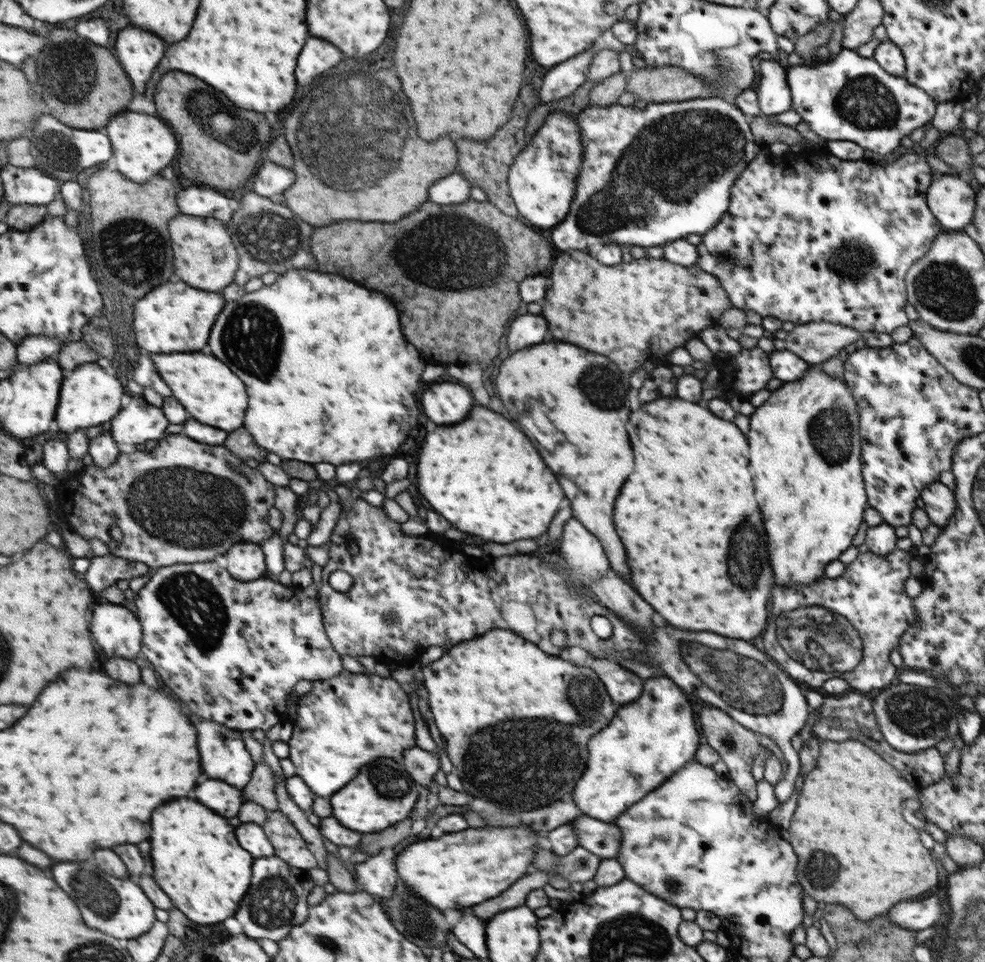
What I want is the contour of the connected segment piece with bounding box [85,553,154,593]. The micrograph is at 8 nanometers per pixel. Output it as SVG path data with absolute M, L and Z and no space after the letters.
M111 553L102 557L96 556L90 560L90 564L91 568L85 576L91 588L95 588L99 593L116 585L119 580L129 582L132 578L146 575L154 570L148 564L135 564Z

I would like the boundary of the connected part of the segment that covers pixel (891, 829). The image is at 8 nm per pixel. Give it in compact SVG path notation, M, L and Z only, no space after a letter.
M847 740L847 742L819 742L817 764L805 776L805 782L801 784L801 790L799 790L799 796L797 796L797 806L795 806L795 812L793 812L791 822L789 822L789 830L785 831L789 836L787 840L790 840L791 844L795 844L795 852L799 852L799 884L803 884L802 887L807 890L807 896L810 896L815 901L819 900L819 902L843 904L843 906L847 906L850 909L855 917L861 921L867 921L874 919L880 914L883 915L889 910L889 906L893 906L893 902L919 896L919 894L927 892L929 888L933 888L937 884L937 866L935 866L935 862L931 858L932 854L929 854L927 848L921 846L917 830L913 826L905 824L905 820L901 818L901 802L905 798L916 798L916 796L917 790L913 786L909 786L897 774L897 770L893 766L883 762L873 750L869 750L861 742L855 742L855 740Z

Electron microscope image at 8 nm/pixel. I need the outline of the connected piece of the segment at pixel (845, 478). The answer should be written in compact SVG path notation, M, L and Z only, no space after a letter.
M810 366L804 372L801 380L783 382L782 385L770 392L762 405L755 408L748 416L749 432L751 436L751 472L755 472L755 496L759 496L759 512L763 512L763 528L767 528L767 552L771 552L771 568L775 568L775 584L777 586L792 586L792 584L811 584L823 576L825 560L837 560L837 556L851 546L851 538L861 524L861 516L865 510L866 492L860 473L860 448L858 416L855 401L850 392L837 379L825 376L823 372L815 372Z

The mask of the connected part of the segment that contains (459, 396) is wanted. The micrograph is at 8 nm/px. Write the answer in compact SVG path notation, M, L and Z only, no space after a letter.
M435 384L421 394L421 408L433 424L453 424L471 410L471 394L459 384Z

